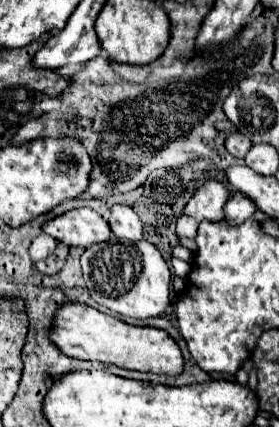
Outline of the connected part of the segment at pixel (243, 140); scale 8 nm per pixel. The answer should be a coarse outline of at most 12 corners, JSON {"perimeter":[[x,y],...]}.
{"perimeter":[[235,131],[227,135],[225,147],[237,159],[247,155],[251,141]]}

